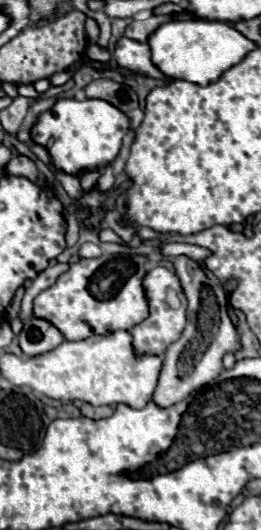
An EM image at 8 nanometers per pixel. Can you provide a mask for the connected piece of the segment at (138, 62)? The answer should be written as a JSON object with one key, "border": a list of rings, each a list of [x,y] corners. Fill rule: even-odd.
{"border":[[[122,36],[116,42],[112,56],[122,68],[128,68],[132,72],[140,72],[140,74],[146,74],[152,78],[164,78],[160,74],[160,70],[150,62],[150,46],[148,44],[142,44],[132,38]]]}

